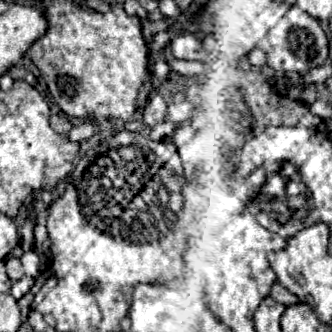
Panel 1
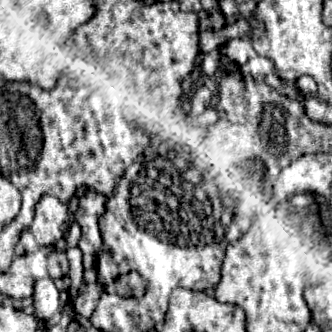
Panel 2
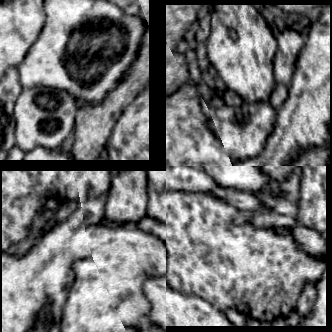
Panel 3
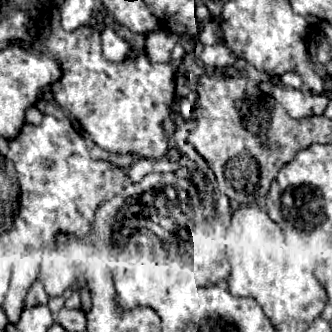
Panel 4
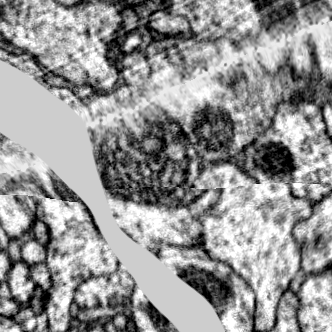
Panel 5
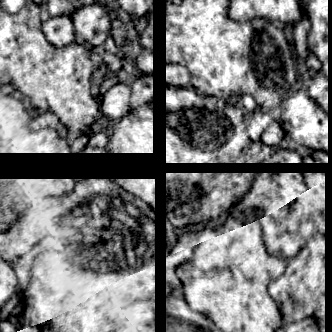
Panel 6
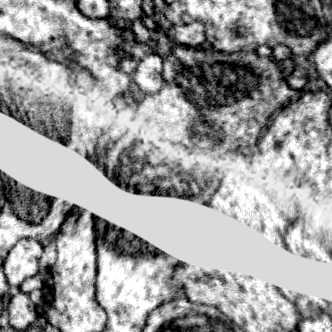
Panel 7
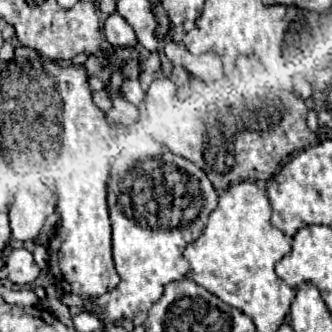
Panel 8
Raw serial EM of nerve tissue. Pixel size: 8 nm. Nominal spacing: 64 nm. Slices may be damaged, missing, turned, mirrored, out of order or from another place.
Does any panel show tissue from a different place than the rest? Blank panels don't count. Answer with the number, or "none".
3

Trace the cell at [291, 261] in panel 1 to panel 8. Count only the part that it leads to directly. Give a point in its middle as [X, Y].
[315, 257]

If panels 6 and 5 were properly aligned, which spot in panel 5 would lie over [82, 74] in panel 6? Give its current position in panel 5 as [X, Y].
[95, 35]

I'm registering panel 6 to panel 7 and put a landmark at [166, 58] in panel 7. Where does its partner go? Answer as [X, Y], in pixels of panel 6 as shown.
[132, 83]

